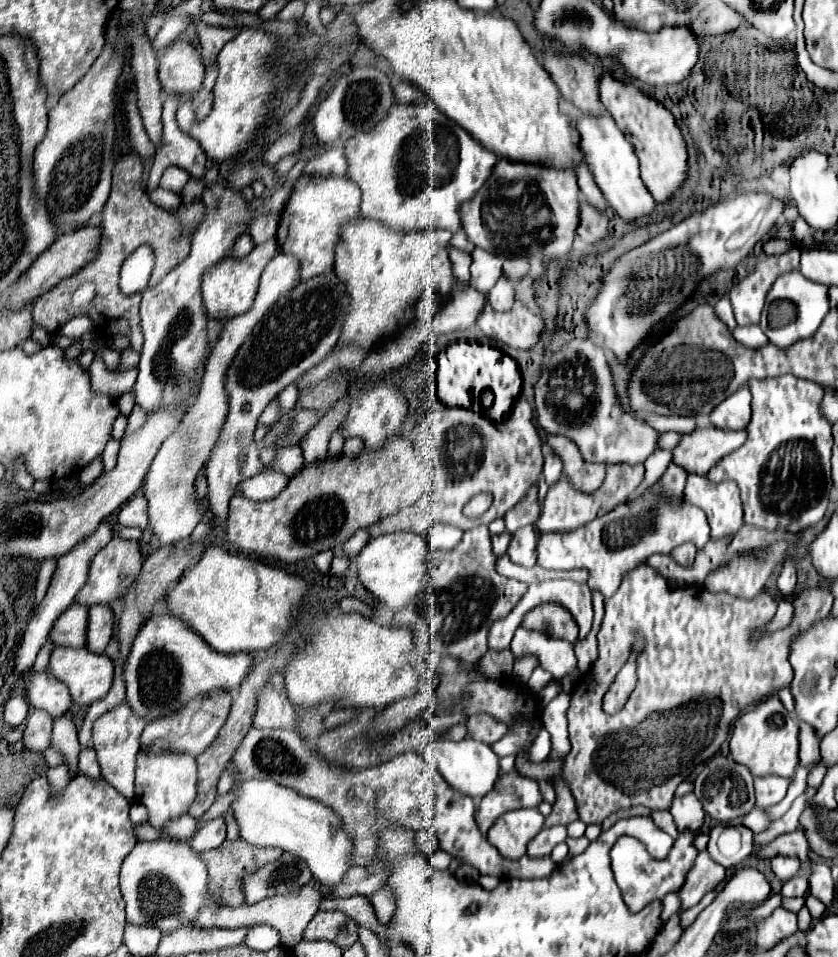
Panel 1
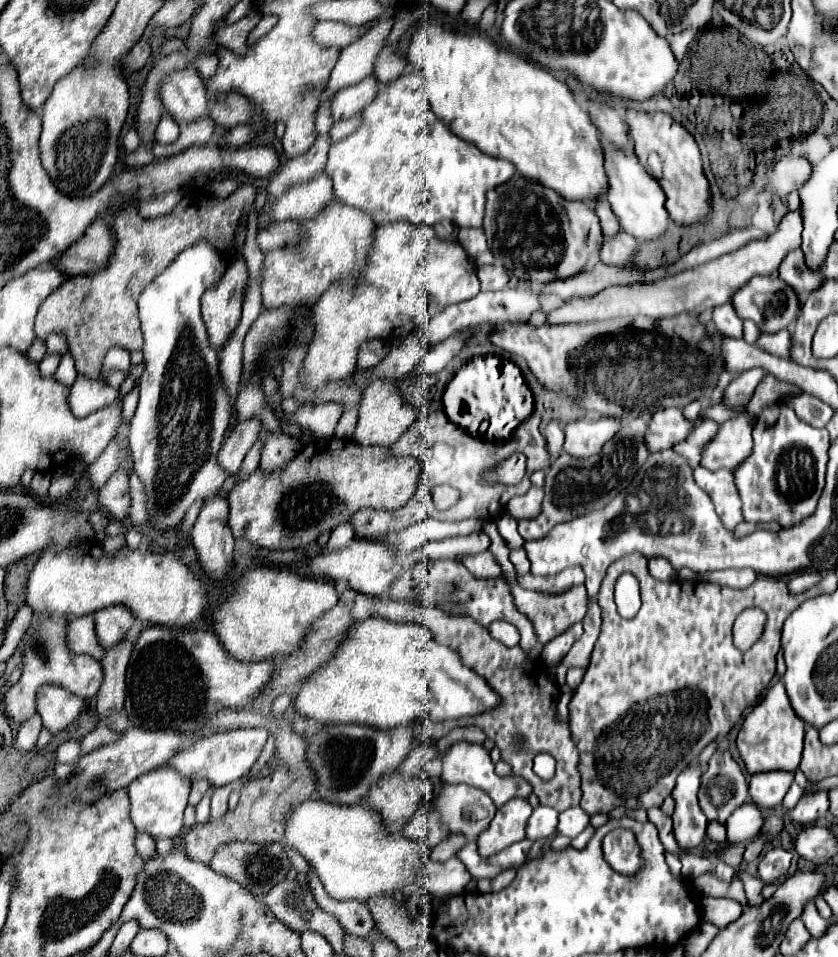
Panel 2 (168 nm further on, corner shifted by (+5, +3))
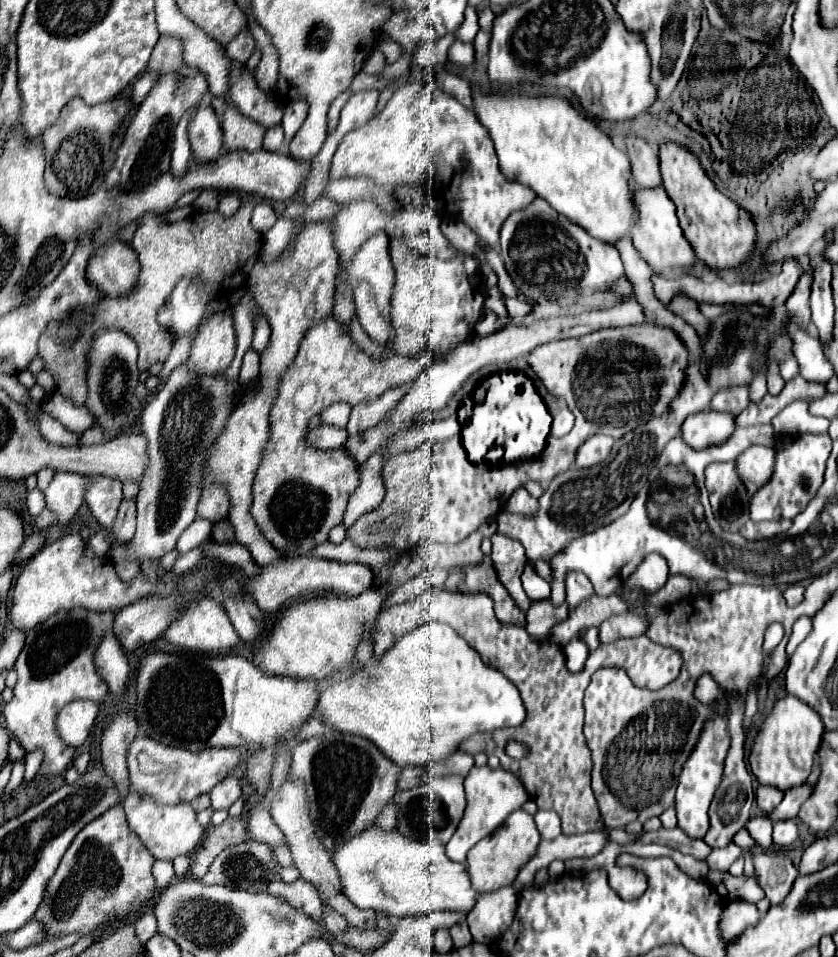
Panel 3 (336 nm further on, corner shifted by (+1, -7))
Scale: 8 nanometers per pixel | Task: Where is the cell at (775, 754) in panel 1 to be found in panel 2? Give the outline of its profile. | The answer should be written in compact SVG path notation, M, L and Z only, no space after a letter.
M782 682L768 688L762 702L752 708L752 712L746 716L746 720L740 728L738 740L736 740L740 756L750 774L770 772L770 770L794 772L802 758L802 742L804 742L804 720L798 718L794 708L790 706L788 694L786 694Z

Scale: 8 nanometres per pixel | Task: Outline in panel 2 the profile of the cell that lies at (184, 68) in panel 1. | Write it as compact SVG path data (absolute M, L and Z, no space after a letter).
M194 68L170 74L162 86L162 100L178 124L190 124L208 114L208 92Z

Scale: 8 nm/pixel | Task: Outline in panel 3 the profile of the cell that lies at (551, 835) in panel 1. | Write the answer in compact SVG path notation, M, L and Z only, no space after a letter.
M538 810L534 814L534 822L536 822L536 828L538 828L542 840L554 840L562 832L560 830L560 818L552 810Z

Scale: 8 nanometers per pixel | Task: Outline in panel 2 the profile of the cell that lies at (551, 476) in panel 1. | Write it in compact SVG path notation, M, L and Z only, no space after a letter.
M550 420L546 424L544 436L548 440L548 450L552 452L552 458L556 458L562 452L562 444L564 444L564 430L562 430L560 422L558 420Z

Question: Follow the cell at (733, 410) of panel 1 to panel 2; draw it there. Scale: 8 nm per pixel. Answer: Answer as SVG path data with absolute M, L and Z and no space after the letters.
M752 368L752 370L746 370L742 372L724 392L724 402L726 404L746 404L752 394L754 394L754 388L764 380L766 376L766 370L760 370L760 368Z

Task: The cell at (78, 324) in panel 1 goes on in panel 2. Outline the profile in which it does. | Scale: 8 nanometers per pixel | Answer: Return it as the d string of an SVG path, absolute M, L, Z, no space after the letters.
M52 334L48 340L46 340L46 354L66 354L68 352L68 346L64 344L64 336L56 336Z

